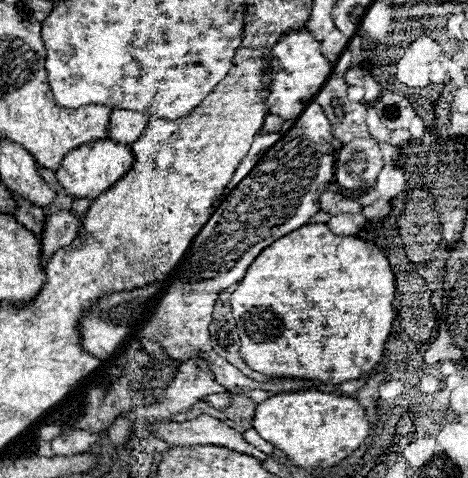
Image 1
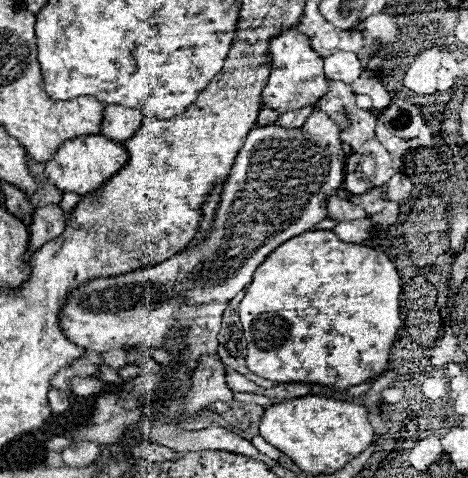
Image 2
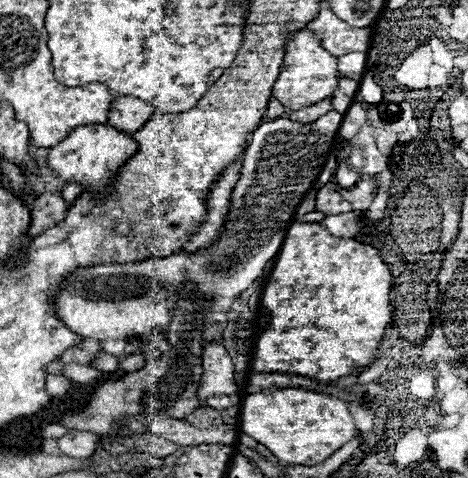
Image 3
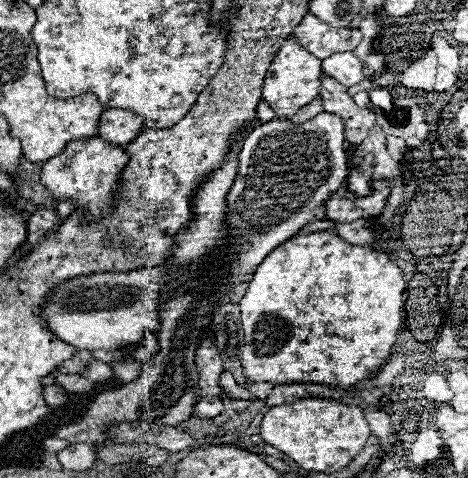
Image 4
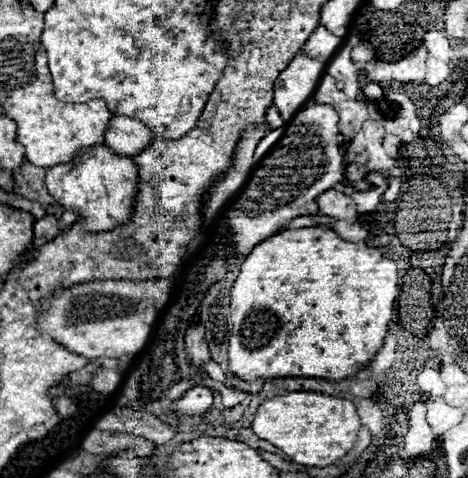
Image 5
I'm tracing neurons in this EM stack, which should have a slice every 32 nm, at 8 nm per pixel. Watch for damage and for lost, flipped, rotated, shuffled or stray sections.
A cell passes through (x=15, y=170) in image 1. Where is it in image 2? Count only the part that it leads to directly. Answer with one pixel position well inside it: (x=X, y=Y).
(x=7, y=158)

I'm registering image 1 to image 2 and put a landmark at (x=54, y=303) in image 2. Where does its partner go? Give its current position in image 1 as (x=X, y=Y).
(x=66, y=313)

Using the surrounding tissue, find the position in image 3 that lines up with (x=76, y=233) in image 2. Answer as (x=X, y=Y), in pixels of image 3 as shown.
(x=80, y=220)

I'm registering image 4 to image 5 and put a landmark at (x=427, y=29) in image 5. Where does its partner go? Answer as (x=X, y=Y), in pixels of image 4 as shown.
(x=435, y=35)

